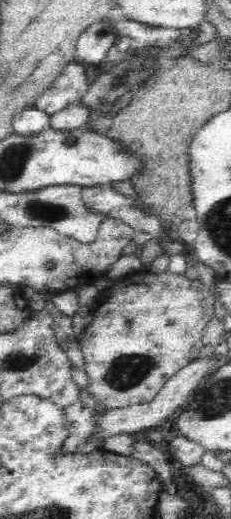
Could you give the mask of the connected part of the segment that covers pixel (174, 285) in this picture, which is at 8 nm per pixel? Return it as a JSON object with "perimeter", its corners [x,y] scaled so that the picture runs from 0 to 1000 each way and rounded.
{"perimeter":[[[719,522],[636,528],[602,543],[506,543],[455,561],[450,582],[403,617],[346,645],[359,713],[377,719],[377,753],[424,782],[463,788],[541,786],[654,775],[706,742],[818,697],[861,686],[887,667],[879,638],[926,605],[926,561],[861,539],[818,539],[805,528]]]}

